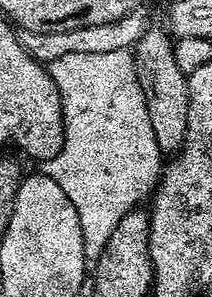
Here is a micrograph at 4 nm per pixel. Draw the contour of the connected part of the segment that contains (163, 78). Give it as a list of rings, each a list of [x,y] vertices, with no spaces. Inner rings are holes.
[[[146,28],[143,37],[133,45],[136,79],[140,79],[140,91],[144,91],[144,103],[148,107],[148,120],[156,134],[156,143],[163,154],[173,155],[181,149],[188,131],[188,74],[180,71],[174,54],[174,41],[165,28]]]

